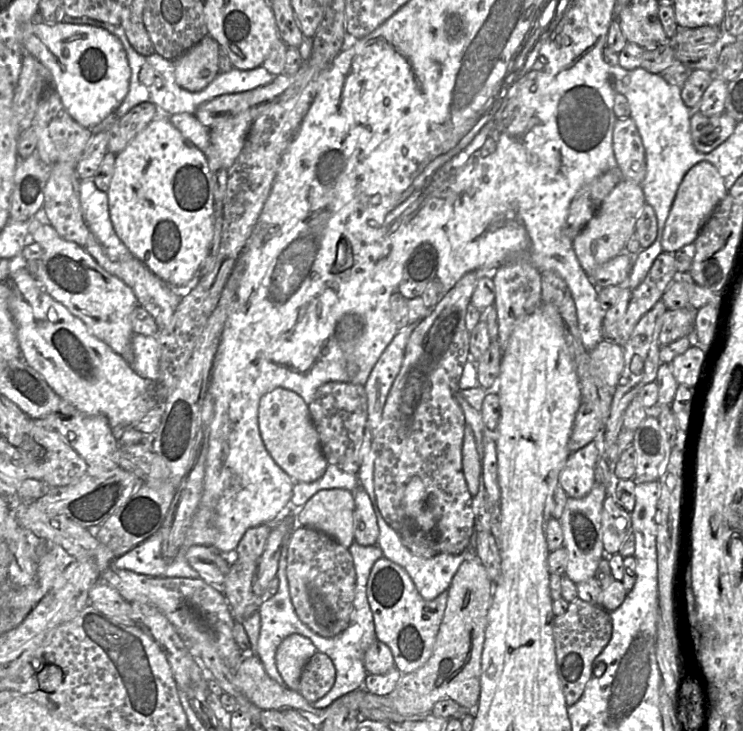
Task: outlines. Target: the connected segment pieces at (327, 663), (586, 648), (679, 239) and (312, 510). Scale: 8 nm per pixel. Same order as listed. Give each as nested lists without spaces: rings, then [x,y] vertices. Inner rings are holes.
[[[317,651],[302,670],[298,692],[312,705],[329,692],[335,678],[333,661],[325,653]]]
[[[580,598],[569,603],[566,613],[555,617],[553,636],[557,672],[567,706],[574,705],[582,696],[588,681],[593,677],[593,661],[609,643],[612,635],[610,612]]]
[[[701,161],[691,167],[678,188],[666,220],[661,240],[662,250],[675,253],[681,247],[694,243],[701,228],[726,194],[724,180],[713,164]]]
[[[340,488],[318,491],[296,511],[298,525],[315,528],[348,548],[354,541],[353,492]]]

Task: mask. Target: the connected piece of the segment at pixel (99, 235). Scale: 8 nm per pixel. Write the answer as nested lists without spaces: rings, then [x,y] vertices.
[[[93,179],[80,180],[79,190],[83,218],[109,257],[113,260],[135,258],[113,228],[107,193],[99,190]]]

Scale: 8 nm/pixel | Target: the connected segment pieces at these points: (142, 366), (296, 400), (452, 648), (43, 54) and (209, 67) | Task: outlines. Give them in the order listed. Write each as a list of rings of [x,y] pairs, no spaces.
[[[135,333],[132,337],[131,367],[142,378],[157,381],[161,349],[156,336]]]
[[[275,388],[264,394],[258,407],[258,425],[270,456],[295,482],[314,482],[324,475],[328,462],[309,406],[298,394],[285,388]]]
[[[477,555],[460,564],[447,590],[447,604],[430,658],[415,671],[403,673],[394,690],[388,694],[395,711],[405,715],[430,713],[434,704],[444,698],[453,699],[468,712],[475,711],[480,696],[481,657],[493,587],[494,583]]]
[[[38,12],[32,22],[23,26],[24,52],[33,55],[51,74],[52,87],[70,116],[82,127],[90,129],[115,112],[122,104],[128,90],[131,69],[121,41],[105,29],[89,25],[68,23],[45,24]]]
[[[206,36],[174,61],[175,81],[189,92],[205,89],[220,73],[219,43]]]

